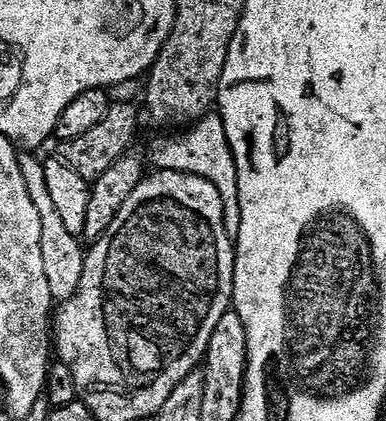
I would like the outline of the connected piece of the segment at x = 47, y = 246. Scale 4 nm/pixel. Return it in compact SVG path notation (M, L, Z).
M24 153L19 156L22 181L26 183L26 193L30 193L30 201L34 201L34 209L38 211L38 221L42 223L42 265L46 269L46 281L50 285L50 293L53 300L63 301L70 298L82 281L86 247L74 233L70 233L70 229L66 229L58 209L54 209L50 189L46 186L44 163L32 155L35 154Z

